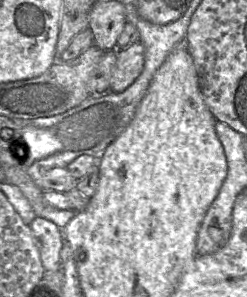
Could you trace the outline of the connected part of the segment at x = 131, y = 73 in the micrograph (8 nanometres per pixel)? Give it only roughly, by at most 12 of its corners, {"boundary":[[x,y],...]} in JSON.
{"boundary":[[140,41],[117,57],[109,91],[129,87],[142,72],[145,49]]}

